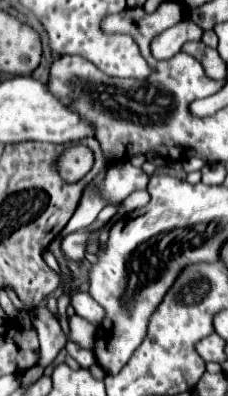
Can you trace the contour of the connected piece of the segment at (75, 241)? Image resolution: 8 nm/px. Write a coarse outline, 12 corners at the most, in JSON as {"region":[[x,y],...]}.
{"region":[[92,228],[62,238],[62,252],[70,260],[82,260]]}

